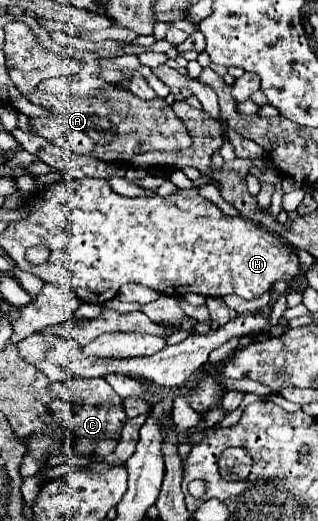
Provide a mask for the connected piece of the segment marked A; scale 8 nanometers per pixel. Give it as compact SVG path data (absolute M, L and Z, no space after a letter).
M108 84L100 90L96 98L76 98L76 96L50 96L36 92L30 96L36 104L46 104L52 114L46 118L30 120L32 130L46 138L50 144L62 148L68 154L86 154L86 156L110 156L108 162L120 162L118 156L136 156L148 150L182 150L192 144L192 138L164 102L164 98L142 100L130 90Z

